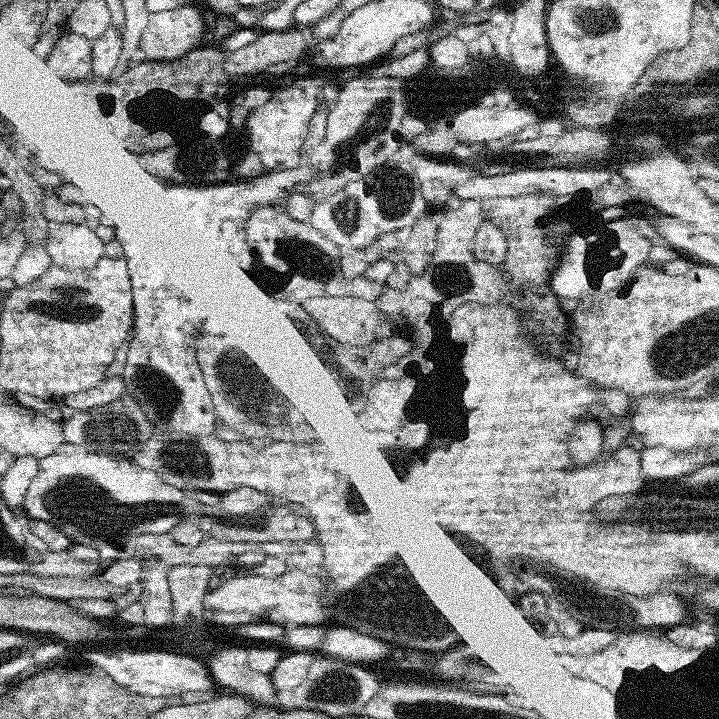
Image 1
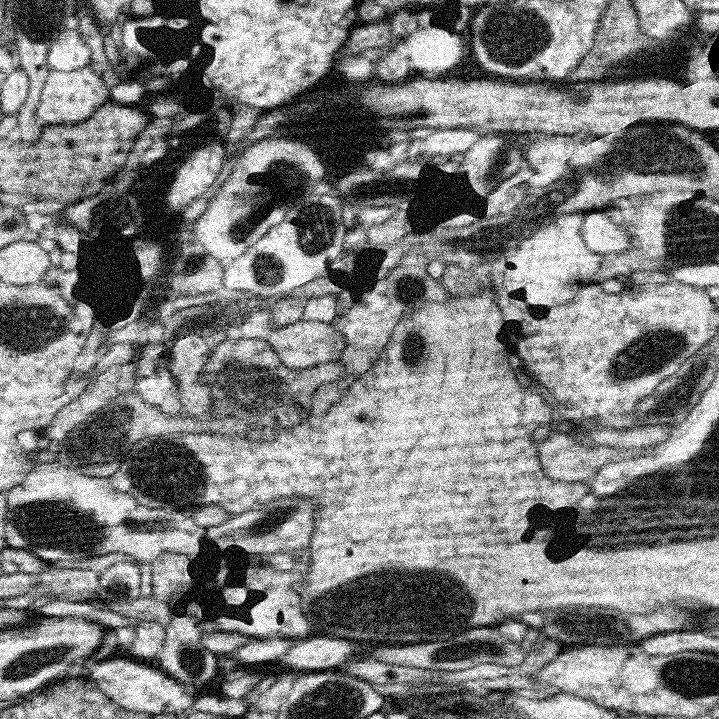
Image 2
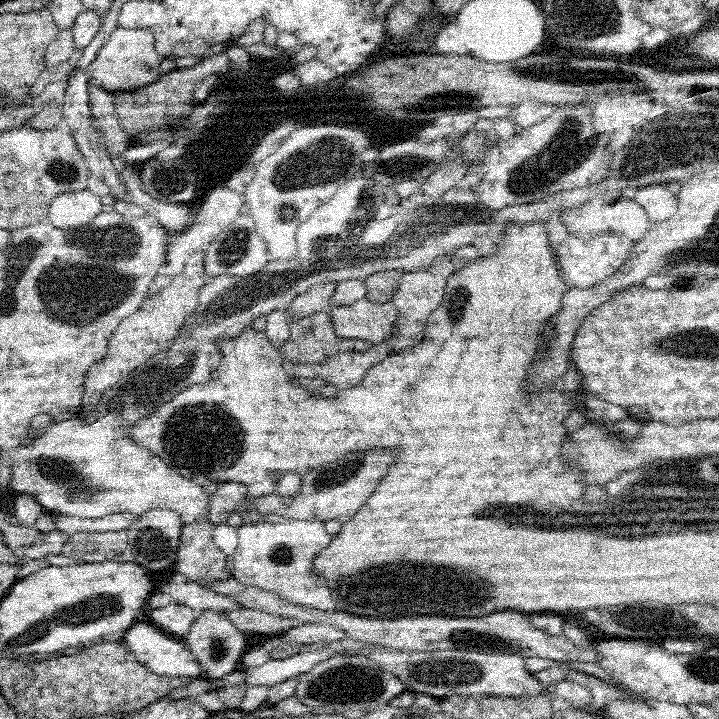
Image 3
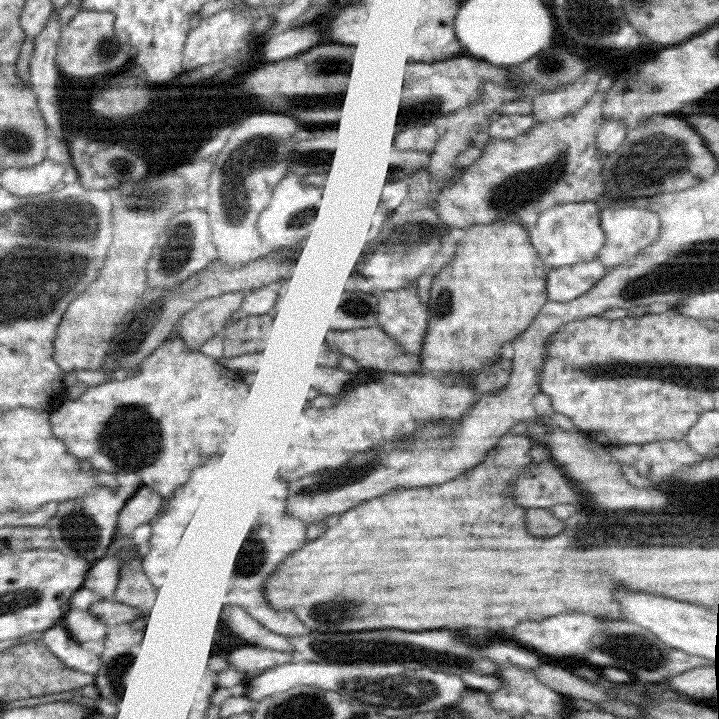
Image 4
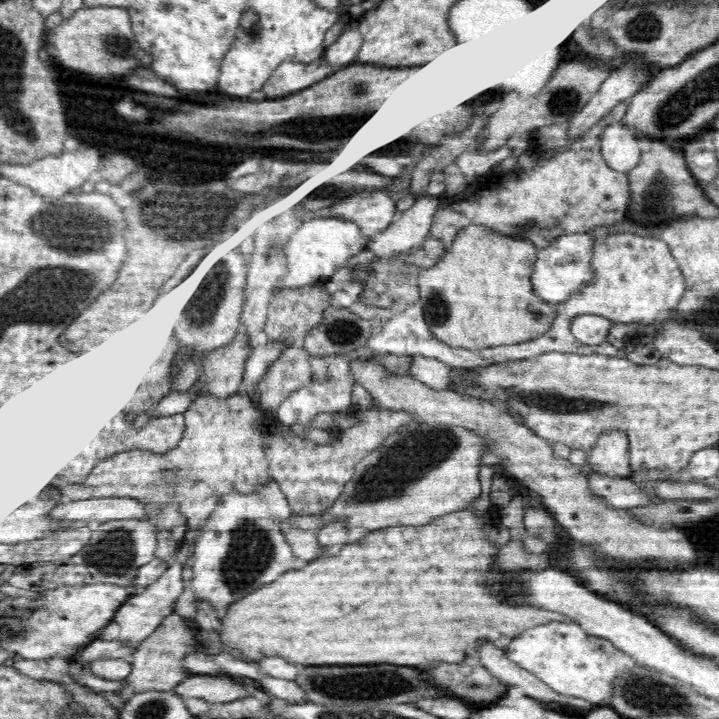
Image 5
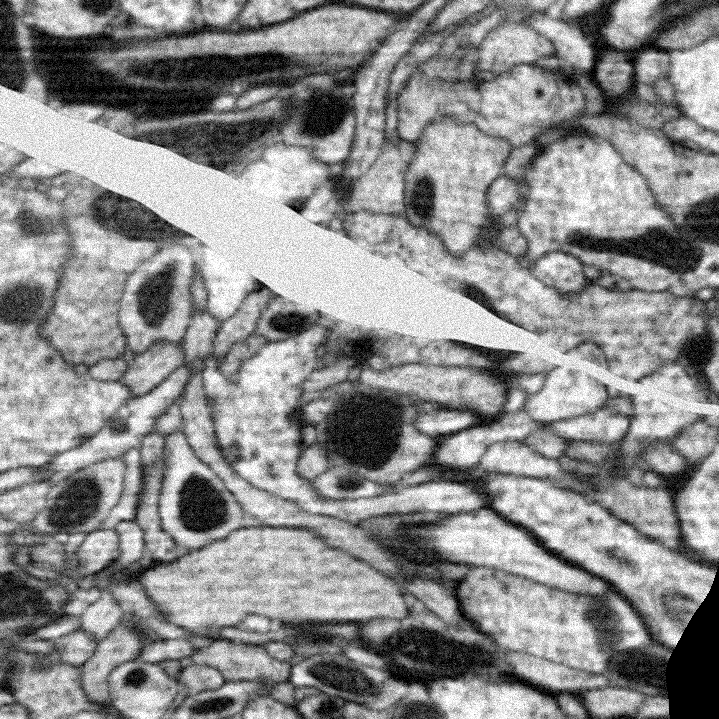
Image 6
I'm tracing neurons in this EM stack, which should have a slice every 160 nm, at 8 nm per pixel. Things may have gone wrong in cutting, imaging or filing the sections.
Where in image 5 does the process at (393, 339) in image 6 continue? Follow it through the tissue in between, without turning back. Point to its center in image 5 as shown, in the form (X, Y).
(671, 412)

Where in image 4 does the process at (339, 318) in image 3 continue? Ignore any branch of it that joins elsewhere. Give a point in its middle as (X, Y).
(375, 350)

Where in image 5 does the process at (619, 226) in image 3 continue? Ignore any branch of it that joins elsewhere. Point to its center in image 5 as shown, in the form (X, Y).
(560, 269)

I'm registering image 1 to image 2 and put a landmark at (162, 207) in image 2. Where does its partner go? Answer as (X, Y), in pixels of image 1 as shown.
(250, 152)

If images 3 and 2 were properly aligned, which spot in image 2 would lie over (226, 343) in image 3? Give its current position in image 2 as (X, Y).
(182, 375)

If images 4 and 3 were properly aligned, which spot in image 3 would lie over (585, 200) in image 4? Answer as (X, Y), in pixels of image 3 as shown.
(610, 175)

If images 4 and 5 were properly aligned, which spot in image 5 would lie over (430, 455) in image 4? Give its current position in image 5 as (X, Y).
(417, 486)

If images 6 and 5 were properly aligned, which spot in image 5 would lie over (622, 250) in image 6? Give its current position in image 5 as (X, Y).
(661, 328)

